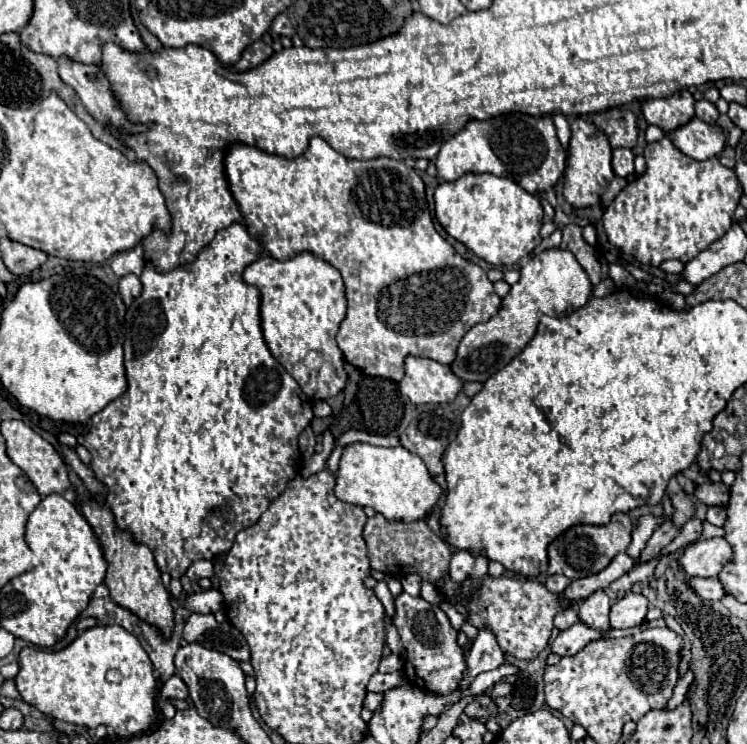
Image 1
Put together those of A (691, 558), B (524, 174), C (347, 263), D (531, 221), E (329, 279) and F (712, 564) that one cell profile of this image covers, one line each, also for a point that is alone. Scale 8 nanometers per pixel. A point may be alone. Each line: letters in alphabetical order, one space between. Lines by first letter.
A F
B
C
D
E

